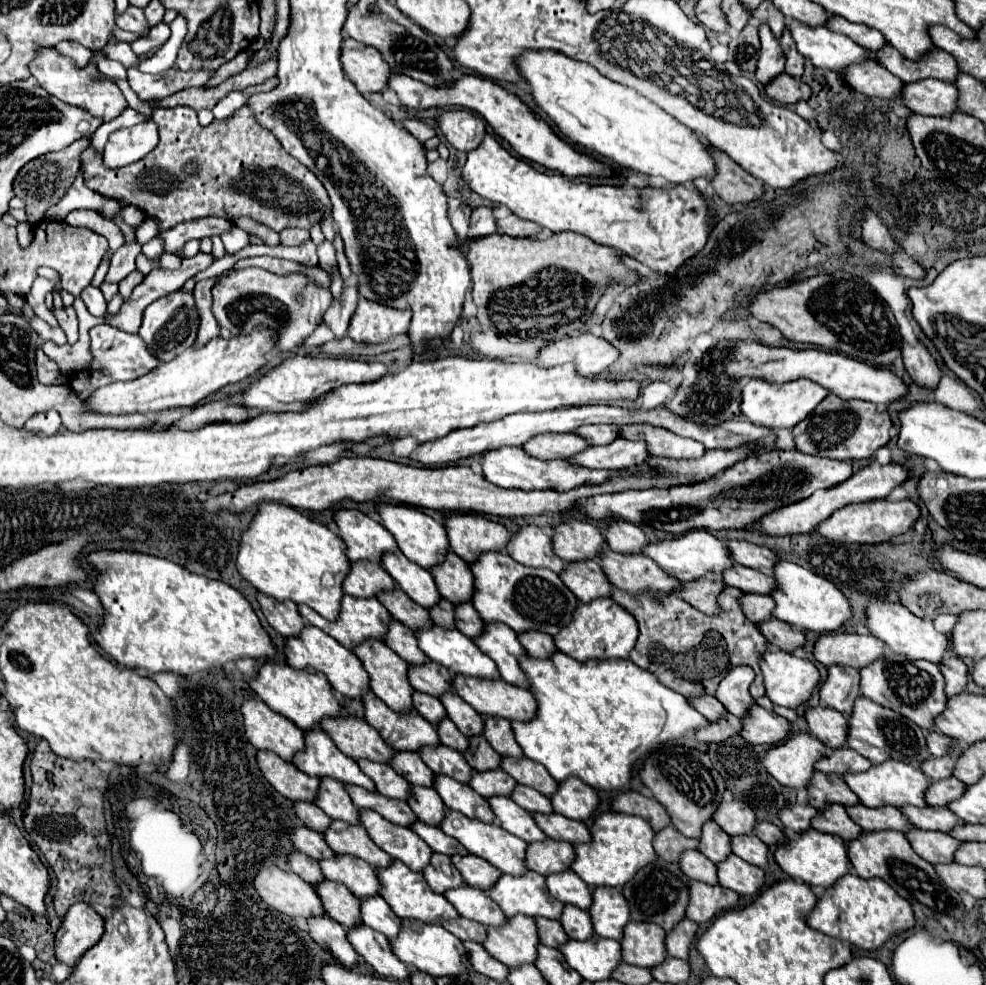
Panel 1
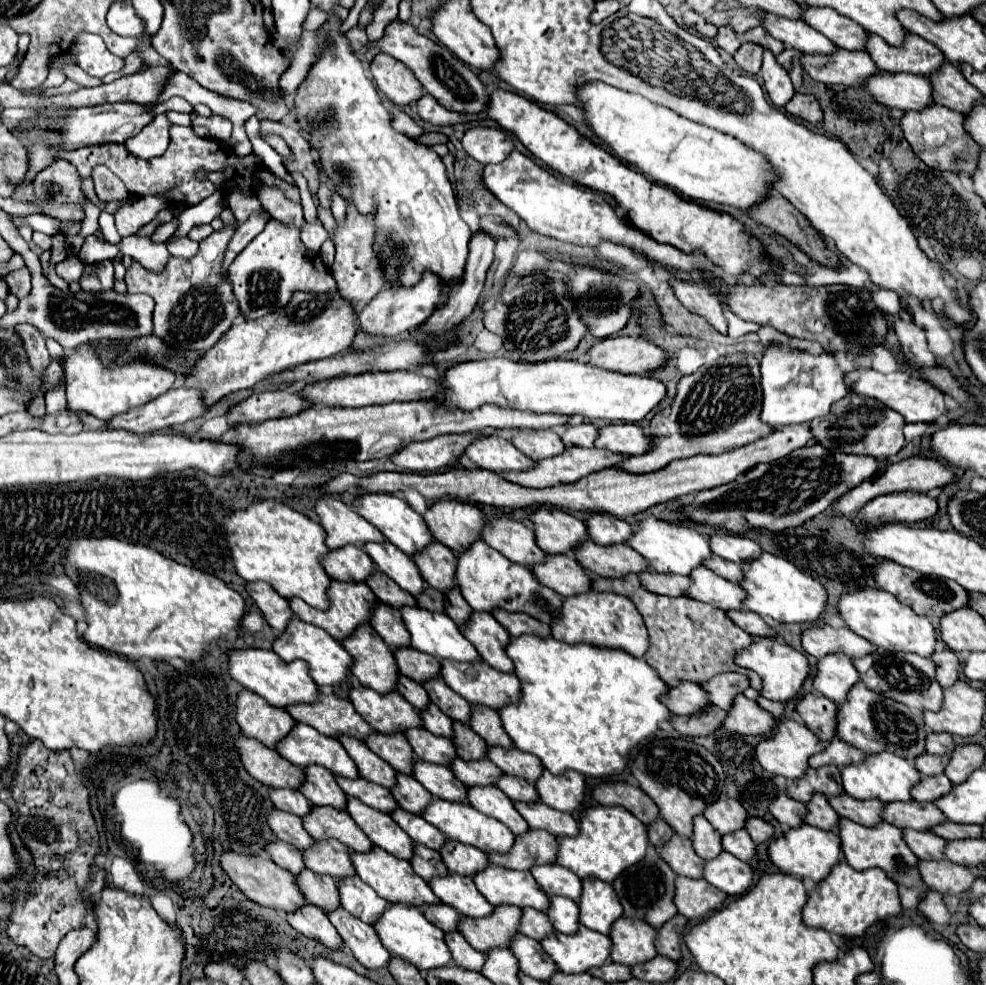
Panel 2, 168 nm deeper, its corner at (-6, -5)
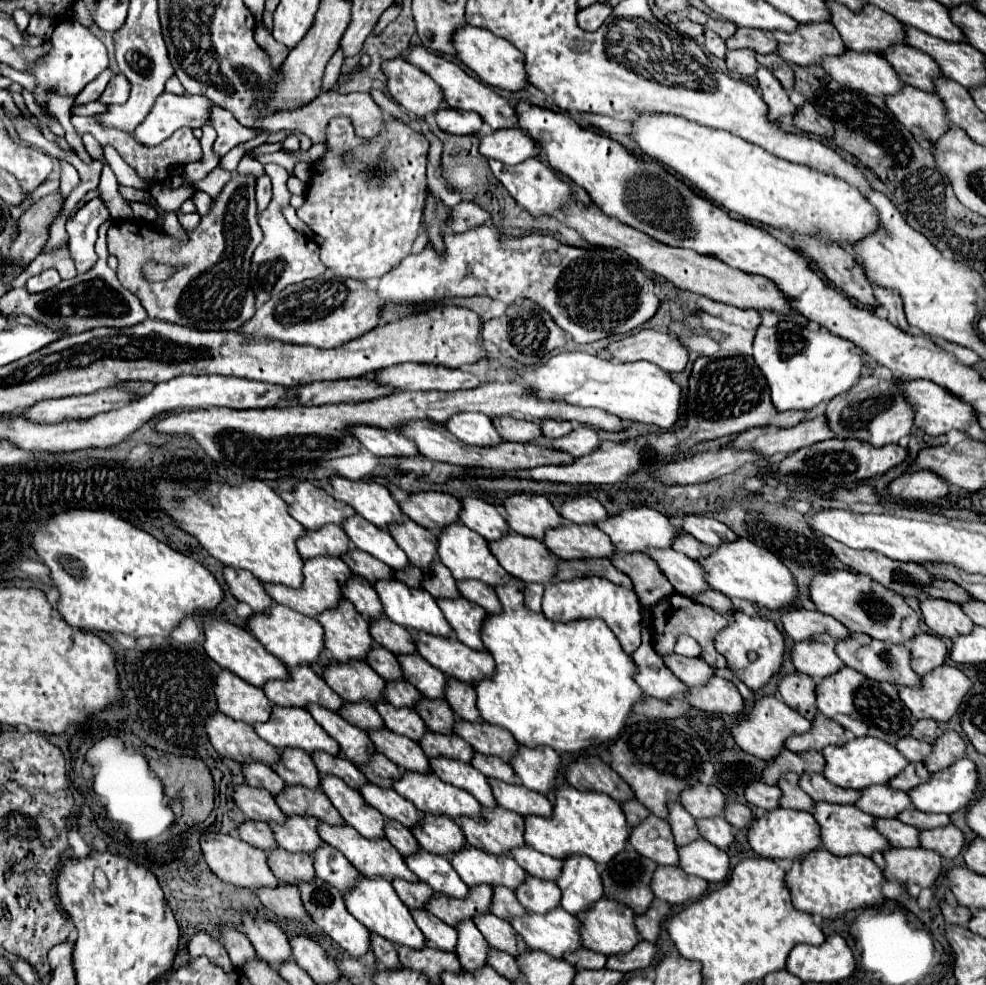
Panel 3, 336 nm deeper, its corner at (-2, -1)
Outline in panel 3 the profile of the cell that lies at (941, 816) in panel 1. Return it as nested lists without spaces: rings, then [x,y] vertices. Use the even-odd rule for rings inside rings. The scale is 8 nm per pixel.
[[[870,785],[868,789],[860,789],[860,801],[856,801],[856,807],[872,817],[898,817],[904,809],[910,809],[910,797],[904,791],[896,791],[890,785]]]

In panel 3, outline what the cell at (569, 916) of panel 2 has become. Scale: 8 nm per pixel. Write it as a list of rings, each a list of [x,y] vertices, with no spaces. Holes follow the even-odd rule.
[[[528,877],[520,889],[514,891],[518,901],[534,913],[546,913],[560,905],[560,889],[554,881],[544,881],[538,877]]]

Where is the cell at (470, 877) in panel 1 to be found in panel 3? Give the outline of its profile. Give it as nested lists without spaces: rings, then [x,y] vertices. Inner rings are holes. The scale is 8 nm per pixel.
[[[422,817],[420,825],[410,831],[422,849],[438,855],[450,855],[466,843],[460,825],[448,817]]]

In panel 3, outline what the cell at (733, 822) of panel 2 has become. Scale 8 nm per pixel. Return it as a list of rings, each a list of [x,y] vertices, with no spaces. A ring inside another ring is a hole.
[[[696,783],[690,785],[690,789],[684,789],[684,793],[680,793],[680,803],[694,819],[702,819],[720,815],[724,811],[726,799],[718,787]]]

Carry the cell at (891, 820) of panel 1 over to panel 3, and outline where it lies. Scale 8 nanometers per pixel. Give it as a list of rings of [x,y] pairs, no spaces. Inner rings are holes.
[[[802,773],[800,775],[800,787],[804,793],[808,793],[814,801],[828,801],[828,803],[854,803],[860,793],[854,789],[844,789],[838,785],[832,785],[824,779],[820,773]]]

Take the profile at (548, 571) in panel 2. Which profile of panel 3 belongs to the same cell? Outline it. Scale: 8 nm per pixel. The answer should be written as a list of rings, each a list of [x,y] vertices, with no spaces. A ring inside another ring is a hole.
[[[508,533],[504,541],[492,541],[488,547],[492,549],[492,555],[500,561],[500,565],[514,577],[526,583],[552,581],[556,561],[542,541],[520,537],[518,533]]]

